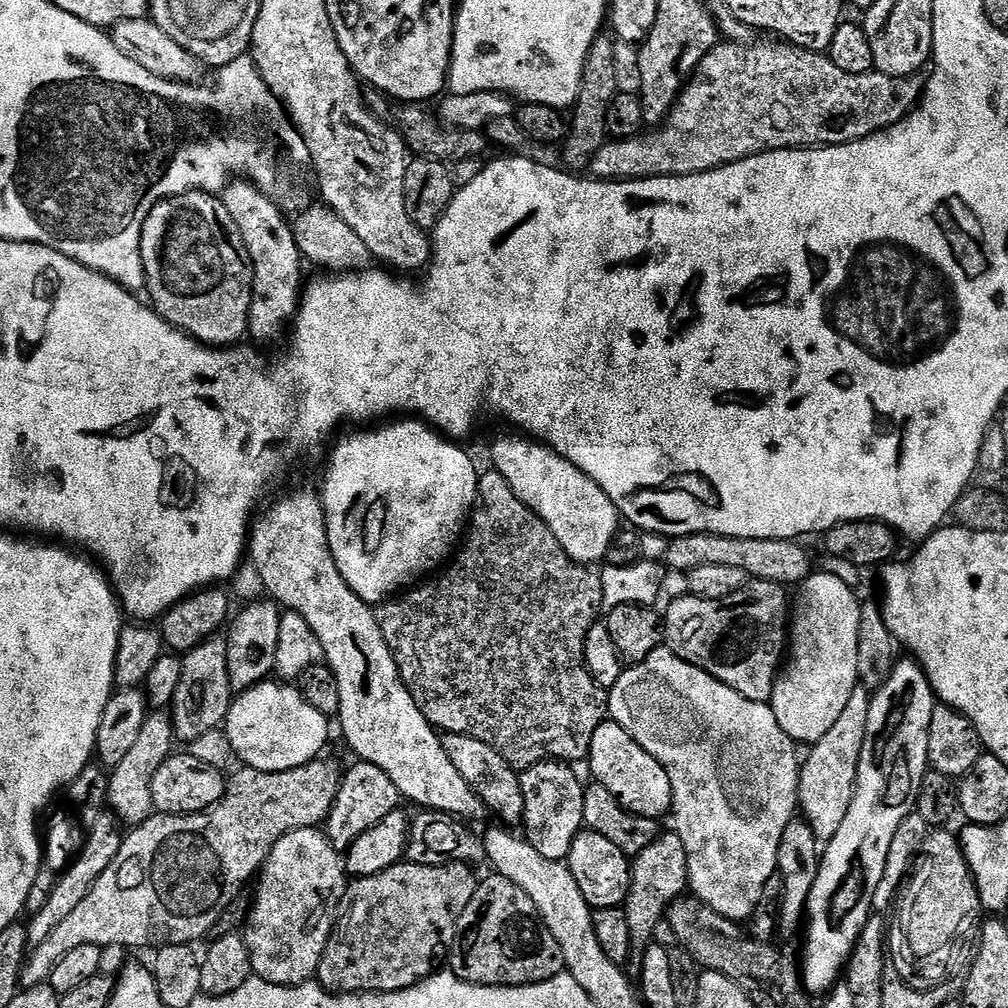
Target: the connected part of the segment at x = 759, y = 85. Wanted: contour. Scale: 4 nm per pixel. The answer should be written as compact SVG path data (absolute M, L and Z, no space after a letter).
M760 38L757 44L724 44L717 43L716 47L709 50L706 58L697 66L692 73L684 89L680 92L675 106L665 118L663 124L653 127L651 130L641 131L635 136L627 138L612 138L601 146L597 154L593 156L590 172L597 180L645 180L651 176L689 176L699 172L709 172L715 168L721 168L727 164L733 164L739 160L745 160L751 156L757 156L763 152L773 152L783 148L819 148L830 144L849 144L852 140L861 140L875 132L881 132L891 124L897 124L902 117L908 115L920 102L922 95L922 80L919 75L915 76L887 76L878 71L871 71L862 74L848 74L840 70L834 64L828 54L823 52L811 52L805 48L797 48L791 42L776 42L771 44L771 39Z

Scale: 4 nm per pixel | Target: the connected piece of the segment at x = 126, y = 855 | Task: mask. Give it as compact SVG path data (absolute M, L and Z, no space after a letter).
M317 758L311 764L303 764L294 770L286 770L285 772L263 772L262 770L245 767L241 767L239 771L230 776L230 779L227 781L223 798L214 806L207 808L205 812L191 812L189 816L152 814L148 817L148 820L133 827L125 835L122 842L122 850L118 850L118 858L114 858L114 862L110 862L110 866L106 866L106 874L102 874L102 878L98 878L98 882L94 882L94 886L86 894L86 898L82 898L82 902L78 902L76 909L51 932L50 938L46 938L46 942L35 945L31 949L28 959L24 961L24 968L20 972L21 989L33 988L45 983L48 975L54 970L54 966L58 966L59 960L65 954L70 954L70 950L74 950L77 946L82 946L83 944L98 946L99 948L119 945L127 950L133 950L133 948L159 950L169 944L195 945L195 940L202 939L208 931L213 931L216 928L218 918L222 918L222 910L226 910L226 906L230 906L230 902L243 893L240 891L243 890L244 883L248 879L251 881L259 873L260 869L264 867L264 859L270 854L274 842L278 842L278 838L282 838L299 828L315 828L327 821L334 804L334 798L338 794L338 786L340 785L340 777L342 775L342 768L339 768L336 764L327 764L324 758Z

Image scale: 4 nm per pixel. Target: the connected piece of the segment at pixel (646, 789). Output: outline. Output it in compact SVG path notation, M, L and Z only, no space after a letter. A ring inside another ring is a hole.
M611 718L605 719L604 723L598 726L598 730L594 730L594 738L586 757L586 764L592 767L592 772L596 775L593 776L595 783L601 784L606 790L610 790L612 797L627 812L658 821L663 821L665 819L664 815L667 817L671 813L672 787L670 786L670 778L666 774L666 770L653 756L646 754L646 750L642 750L642 746L638 746L638 742L634 742L632 735L622 726L618 726L615 720Z

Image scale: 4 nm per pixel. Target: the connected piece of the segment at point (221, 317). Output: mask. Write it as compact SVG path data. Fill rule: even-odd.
M187 192L181 196L172 196L169 200L158 202L158 206L154 206L154 210L150 212L144 223L140 253L144 263L146 292L152 295L152 300L150 299L151 307L155 308L157 314L165 322L173 324L175 328L185 332L187 336L193 336L201 344L207 344L214 348L239 345L243 341L240 339L245 339L248 336L248 315L250 314L250 302L252 301L252 263L248 261L248 252L244 249L242 234L238 230L234 218L230 218L224 201L219 195L210 192Z

